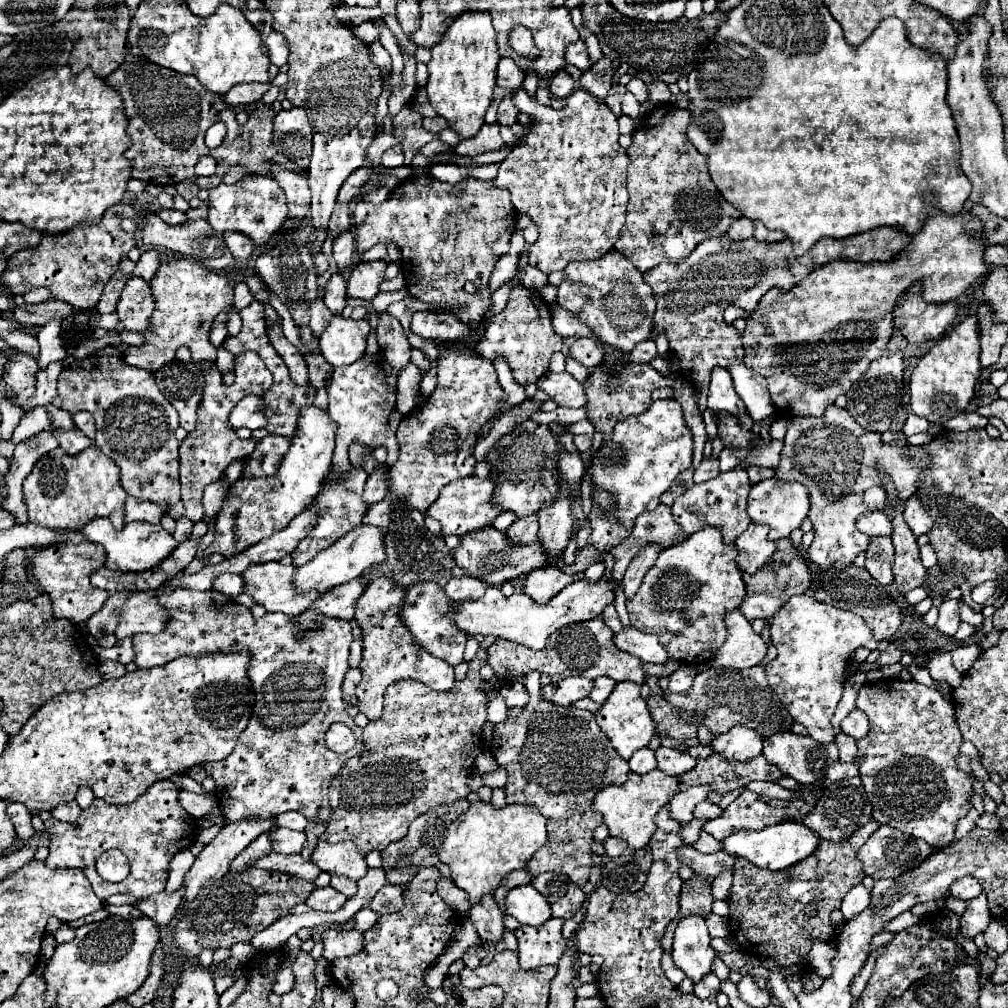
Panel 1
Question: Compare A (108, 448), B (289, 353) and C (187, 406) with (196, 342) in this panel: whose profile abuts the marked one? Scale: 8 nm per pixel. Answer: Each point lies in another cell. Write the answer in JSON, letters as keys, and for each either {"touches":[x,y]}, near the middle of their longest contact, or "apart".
{"A":{"touches":[136,366]},"B":"apart","C":{"touches":[164,365]}}

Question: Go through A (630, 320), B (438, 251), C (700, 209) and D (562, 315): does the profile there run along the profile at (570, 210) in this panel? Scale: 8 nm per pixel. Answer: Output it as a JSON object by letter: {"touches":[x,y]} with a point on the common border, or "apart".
{"A":{"touches":[587,259]},"B":{"touches":[507,192]},"C":{"touches":[627,197]},"D":"apart"}

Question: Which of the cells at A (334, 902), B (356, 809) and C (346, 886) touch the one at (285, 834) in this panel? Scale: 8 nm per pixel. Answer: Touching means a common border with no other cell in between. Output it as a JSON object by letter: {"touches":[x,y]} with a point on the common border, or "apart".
{"A":"apart","B":"apart","C":"apart"}

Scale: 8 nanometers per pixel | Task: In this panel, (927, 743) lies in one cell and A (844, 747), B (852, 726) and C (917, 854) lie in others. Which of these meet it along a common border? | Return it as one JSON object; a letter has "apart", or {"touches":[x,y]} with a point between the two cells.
{"A":{"touches":[857,750]},"B":{"touches":[868,722]},"C":{"touches":[910,835]}}

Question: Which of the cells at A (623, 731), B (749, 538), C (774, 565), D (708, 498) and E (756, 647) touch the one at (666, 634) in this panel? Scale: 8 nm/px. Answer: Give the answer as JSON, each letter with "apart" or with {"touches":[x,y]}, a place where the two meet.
{"A":"apart","B":{"touches":[736,558]},"C":{"touches":[744,589]},"D":{"touches":[712,527]},"E":{"touches":[725,633]}}

